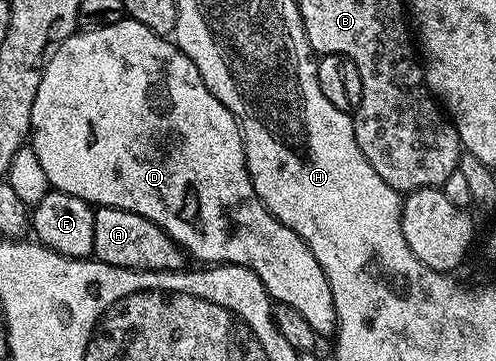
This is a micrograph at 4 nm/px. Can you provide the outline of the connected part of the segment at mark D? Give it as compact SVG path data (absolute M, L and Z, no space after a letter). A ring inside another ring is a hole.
M128 16L103 28L78 29L67 40L63 40L63 44L57 46L45 66L39 92L35 92L35 104L31 108L29 132L35 156L39 156L39 164L43 164L43 172L47 172L47 180L52 189L62 190L71 196L79 196L94 207L119 208L151 220L159 228L163 228L163 232L167 232L167 236L171 236L171 240L186 251L190 259L198 258L201 261L198 263L245 266L248 270L254 270L269 293L270 299L274 303L282 302L295 308L295 311L311 324L311 328L318 336L332 335L336 331L339 323L335 312L335 300L331 296L331 284L327 284L327 276L319 260L315 260L315 256L307 249L305 241L298 234L290 232L261 203L261 198L253 187L253 178L247 172L245 146L241 142L241 127L237 125L237 117L213 95L207 84L203 84L199 68L195 68L193 61L179 49L176 41L151 32L151 28L139 24Z

